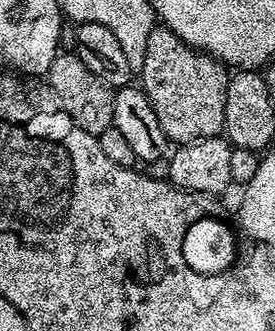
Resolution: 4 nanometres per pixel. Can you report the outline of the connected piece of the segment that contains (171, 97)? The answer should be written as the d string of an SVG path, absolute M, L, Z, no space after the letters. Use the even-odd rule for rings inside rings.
M155 25L154 31L148 36L148 52L144 52L140 77L142 91L148 96L152 112L156 112L156 120L160 120L160 128L164 128L171 143L203 142L209 138L219 137L225 131L224 104L231 80L227 67L211 54L203 54L184 40L180 40L180 36L176 36L176 32L172 32L167 26Z

